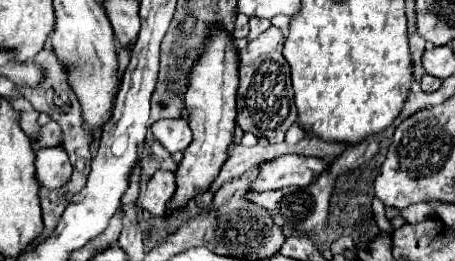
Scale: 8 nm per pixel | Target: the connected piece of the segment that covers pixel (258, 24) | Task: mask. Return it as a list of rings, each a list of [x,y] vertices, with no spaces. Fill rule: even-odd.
[[[251,18],[249,20],[249,24],[251,24],[251,32],[249,32],[249,40],[253,40],[257,34],[261,34],[263,30],[267,30],[269,26],[271,26],[271,22],[269,20],[265,20],[265,18]]]

